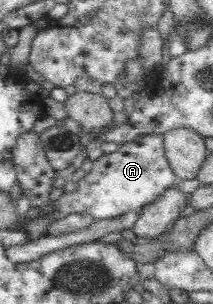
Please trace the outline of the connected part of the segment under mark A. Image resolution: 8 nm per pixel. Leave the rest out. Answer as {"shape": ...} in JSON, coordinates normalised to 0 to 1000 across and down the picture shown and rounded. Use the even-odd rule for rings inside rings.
{"shape":[[[700,438],[559,474],[540,500],[432,530],[418,569],[385,569],[347,632],[305,632],[254,668],[249,720],[141,711],[103,743],[141,780],[183,780],[230,734],[324,704],[427,704],[446,724],[521,720],[634,691],[751,648],[836,576],[803,549],[770,487],[770,441]]]}

